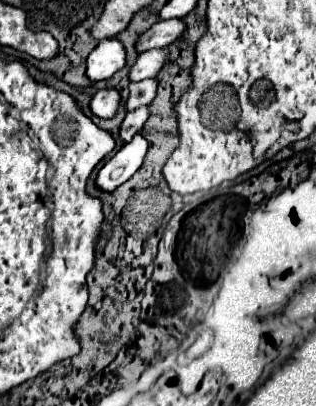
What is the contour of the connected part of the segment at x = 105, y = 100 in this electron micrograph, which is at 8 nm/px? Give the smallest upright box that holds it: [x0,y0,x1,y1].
[89,89,121,119]

